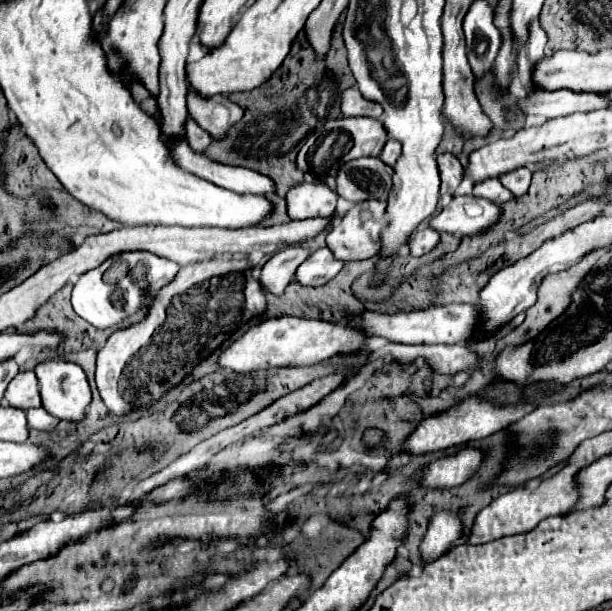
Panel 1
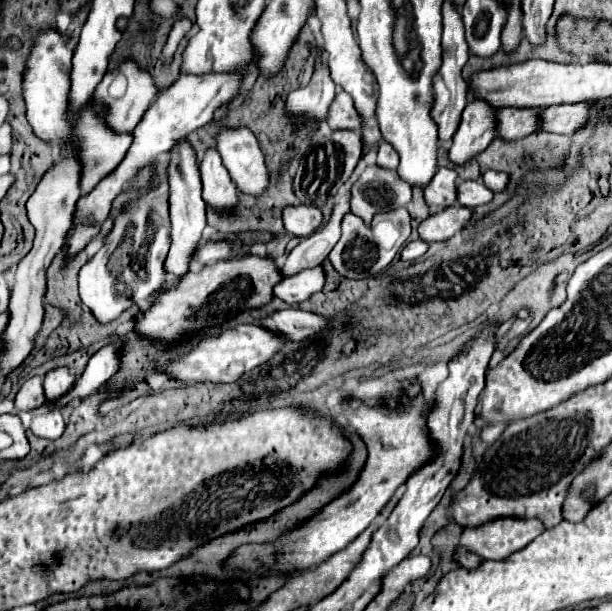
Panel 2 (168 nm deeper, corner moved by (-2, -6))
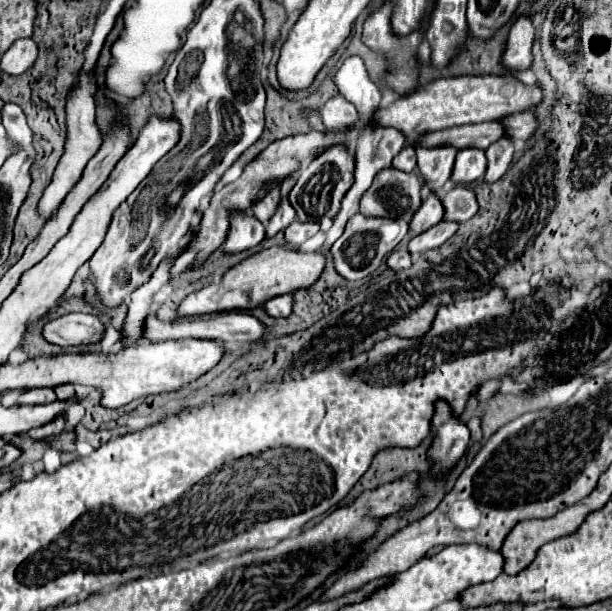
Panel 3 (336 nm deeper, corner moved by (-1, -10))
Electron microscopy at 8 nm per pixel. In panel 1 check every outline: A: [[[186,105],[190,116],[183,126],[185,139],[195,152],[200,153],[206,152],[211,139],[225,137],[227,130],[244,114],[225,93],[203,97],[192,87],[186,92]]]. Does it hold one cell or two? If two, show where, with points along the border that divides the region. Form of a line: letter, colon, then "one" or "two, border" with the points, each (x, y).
A: two, border (190, 116), (201, 127), (212, 138)

